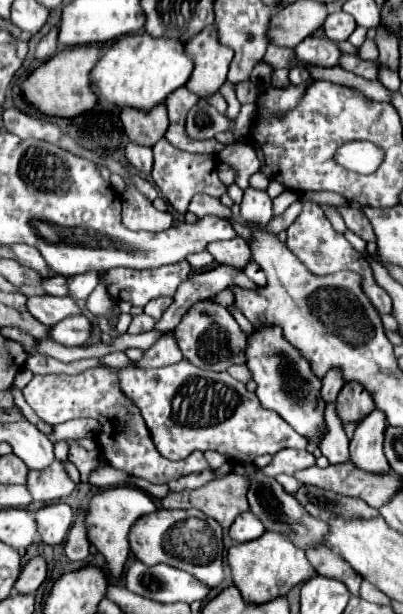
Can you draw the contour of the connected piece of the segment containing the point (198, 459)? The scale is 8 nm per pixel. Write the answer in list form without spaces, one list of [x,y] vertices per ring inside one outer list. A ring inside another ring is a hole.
[[[90,368],[76,376],[70,374],[34,376],[22,392],[30,408],[50,426],[68,422],[72,418],[96,418],[100,422],[96,442],[102,450],[104,460],[112,468],[122,470],[130,476],[144,478],[152,484],[166,484],[180,476],[210,468],[202,452],[192,452],[182,462],[170,462],[158,454],[156,446],[152,444],[150,432],[142,422],[142,414],[138,406],[122,392],[120,378],[112,368]]]

